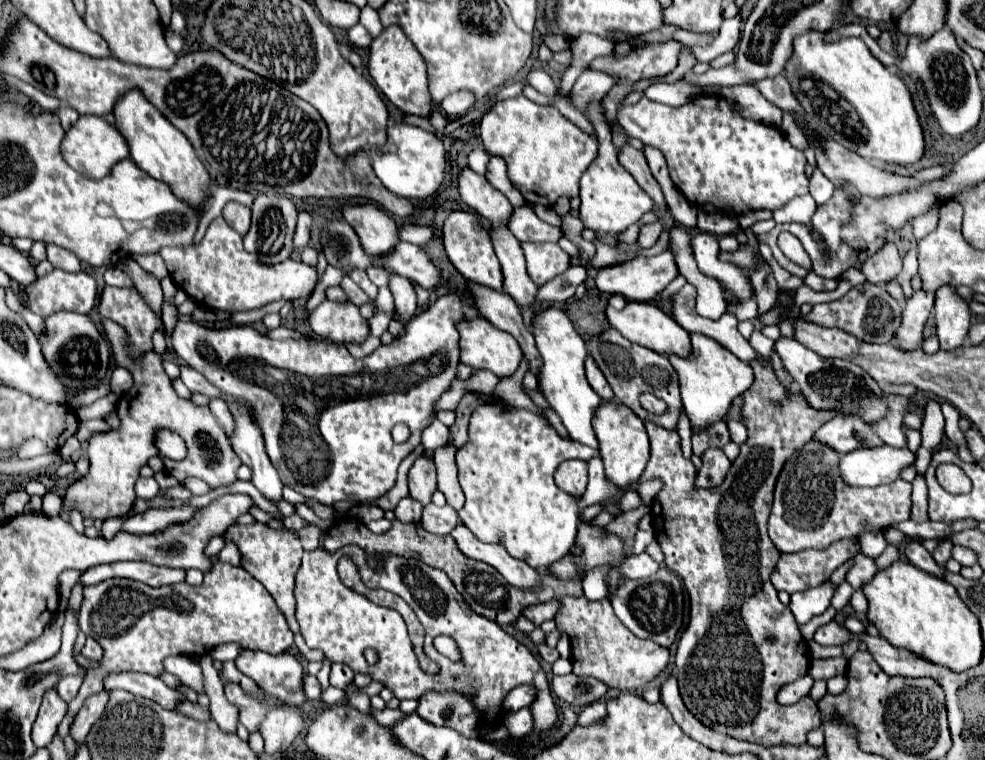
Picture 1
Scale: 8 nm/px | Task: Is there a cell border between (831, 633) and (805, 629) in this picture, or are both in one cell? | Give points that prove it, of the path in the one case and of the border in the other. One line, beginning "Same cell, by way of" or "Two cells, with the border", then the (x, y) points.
Two cells, with the border (814, 641), (815, 632), (817, 632), (817, 630), (821, 628), (821, 626), (825, 626), (825, 624), (829, 624), (829, 622), (832, 622), (835, 619)

